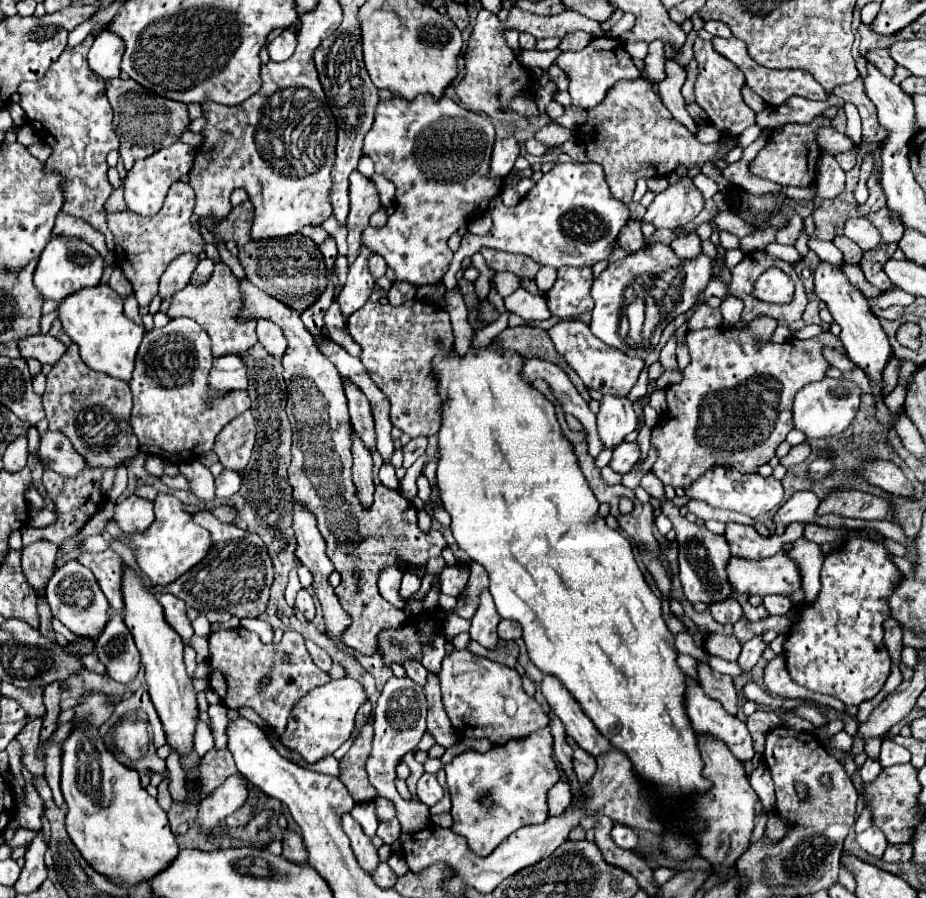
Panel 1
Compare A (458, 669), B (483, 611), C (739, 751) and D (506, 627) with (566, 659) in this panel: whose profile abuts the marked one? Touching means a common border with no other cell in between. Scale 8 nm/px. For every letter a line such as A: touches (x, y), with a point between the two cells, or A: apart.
A: apart
B: touches (494, 604)
C: touches (685, 709)
D: touches (517, 622)

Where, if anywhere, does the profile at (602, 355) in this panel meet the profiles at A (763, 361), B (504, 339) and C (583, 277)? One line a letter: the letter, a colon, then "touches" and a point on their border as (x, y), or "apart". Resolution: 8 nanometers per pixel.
A: apart
B: touches (564, 360)
C: touches (570, 318)

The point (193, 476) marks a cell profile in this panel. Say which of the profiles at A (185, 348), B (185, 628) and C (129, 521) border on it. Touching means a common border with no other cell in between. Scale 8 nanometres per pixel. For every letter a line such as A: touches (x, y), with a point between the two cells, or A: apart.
A: touches (189, 460)
B: apart
C: apart

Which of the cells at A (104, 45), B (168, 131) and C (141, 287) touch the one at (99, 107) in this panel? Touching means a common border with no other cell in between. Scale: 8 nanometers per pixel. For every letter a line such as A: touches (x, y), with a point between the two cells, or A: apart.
A: touches (89, 66)
B: touches (112, 116)
C: touches (111, 232)

